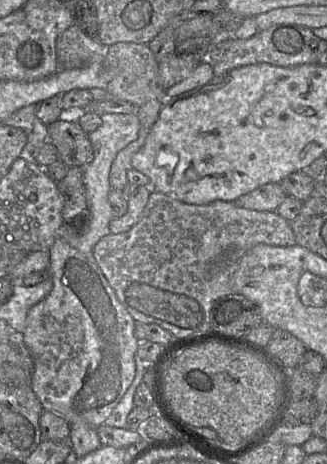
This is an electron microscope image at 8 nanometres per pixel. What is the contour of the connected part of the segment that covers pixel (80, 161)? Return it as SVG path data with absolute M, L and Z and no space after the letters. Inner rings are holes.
M77 121L57 122L47 126L48 141L57 149L59 161L69 168L85 168L93 160L93 149L91 142Z

